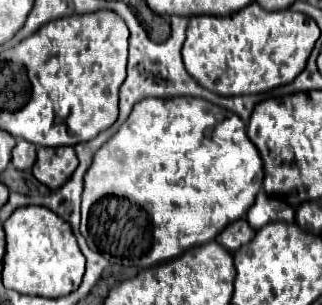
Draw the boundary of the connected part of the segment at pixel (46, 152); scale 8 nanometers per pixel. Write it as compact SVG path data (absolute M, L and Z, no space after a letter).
M41 147L33 165L33 175L49 189L59 189L77 169L73 147Z

